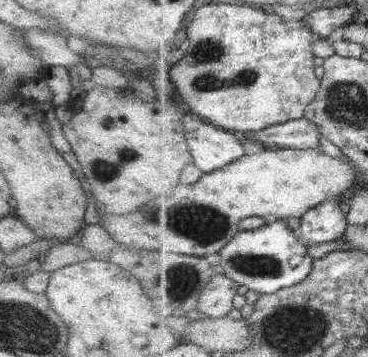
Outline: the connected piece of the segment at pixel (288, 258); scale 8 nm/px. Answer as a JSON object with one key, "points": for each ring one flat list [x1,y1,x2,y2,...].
{"points":[[270,220,260,229,241,230,226,248,218,253,220,260,217,270,252,291,273,294,301,284,312,273,314,259,308,256,308,245,302,241,298,232,290,230,284,221]]}

